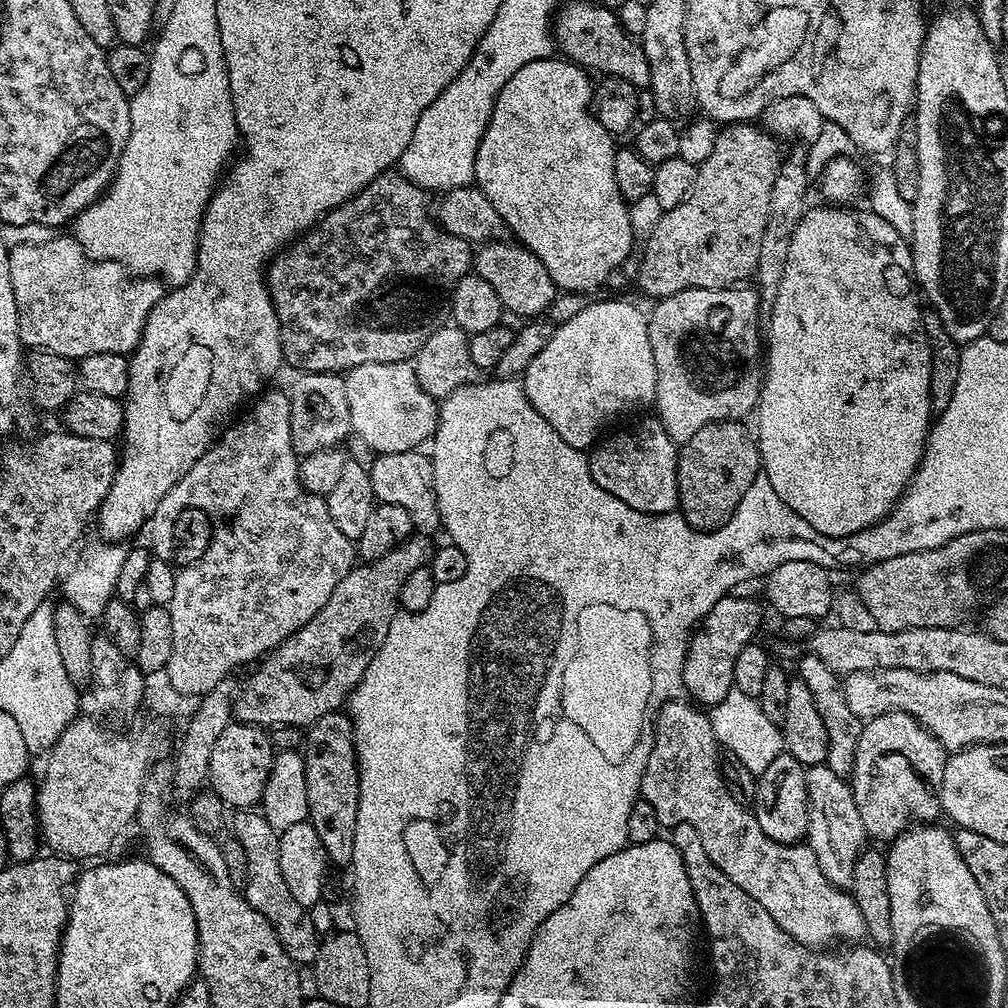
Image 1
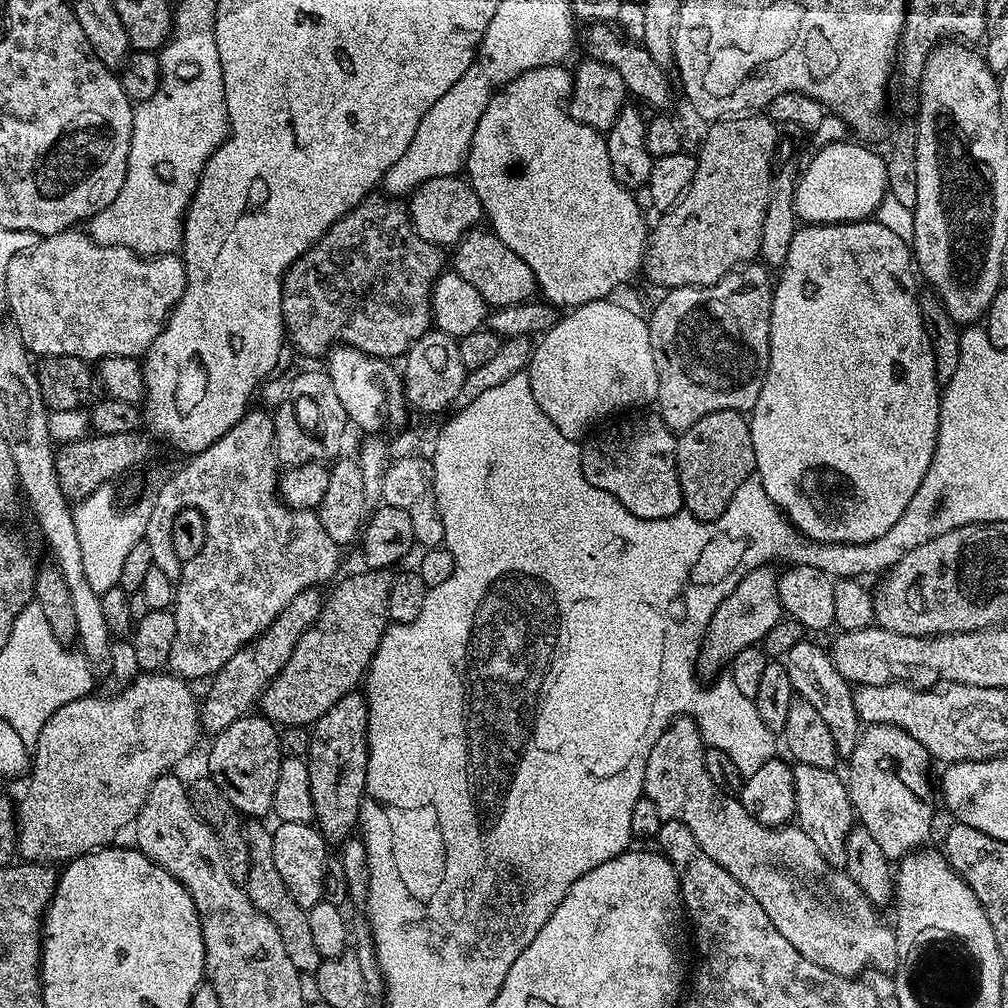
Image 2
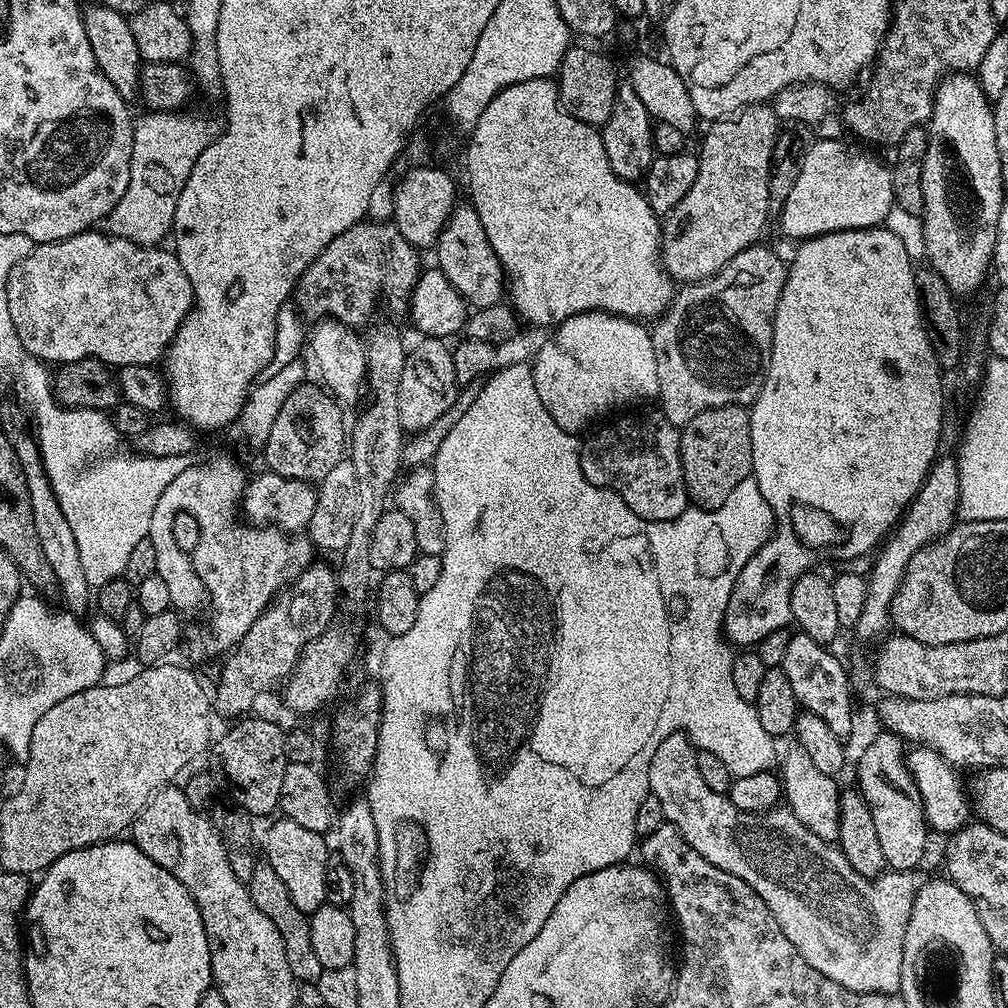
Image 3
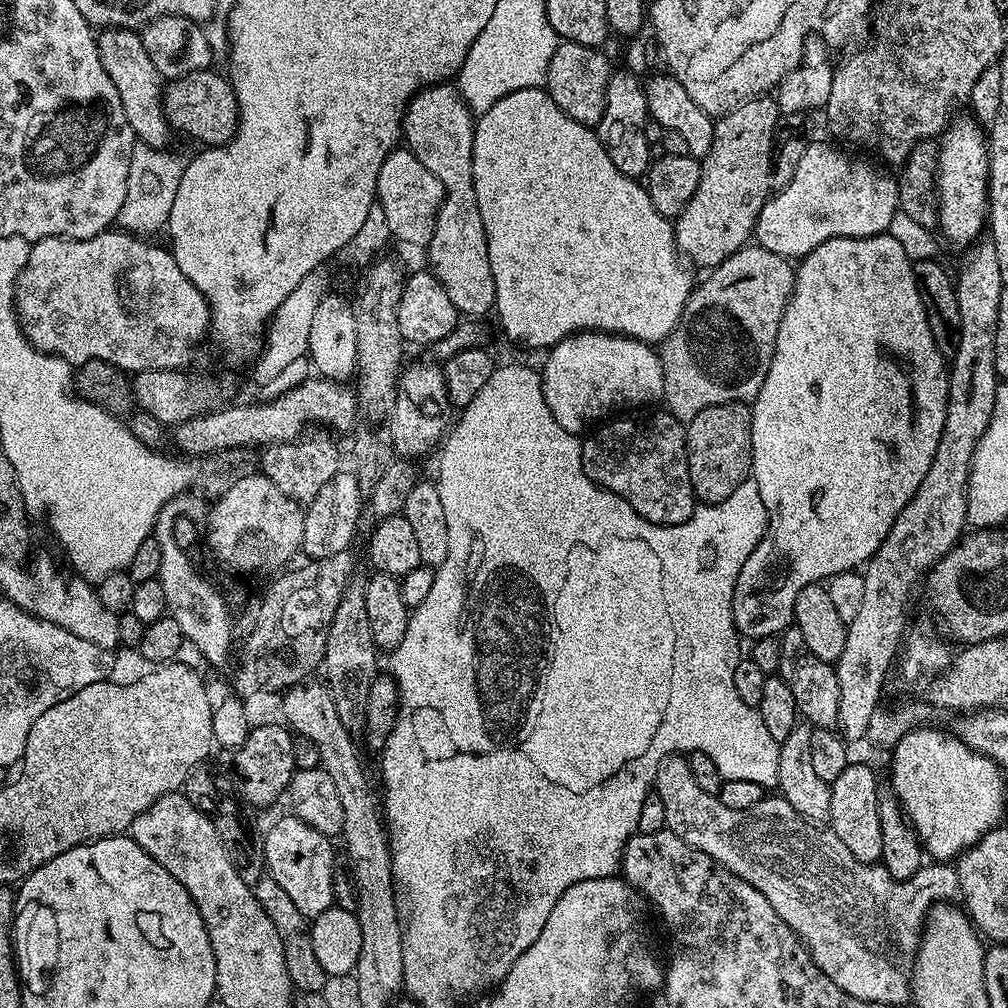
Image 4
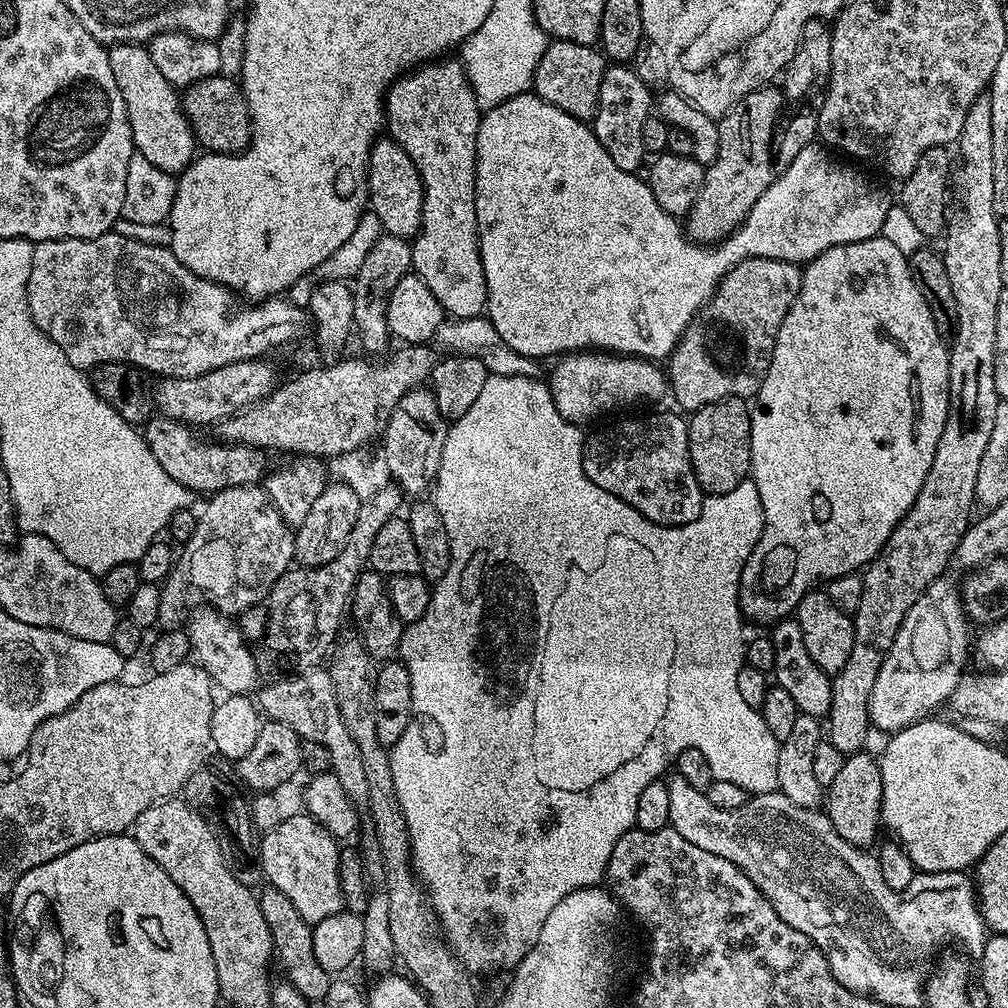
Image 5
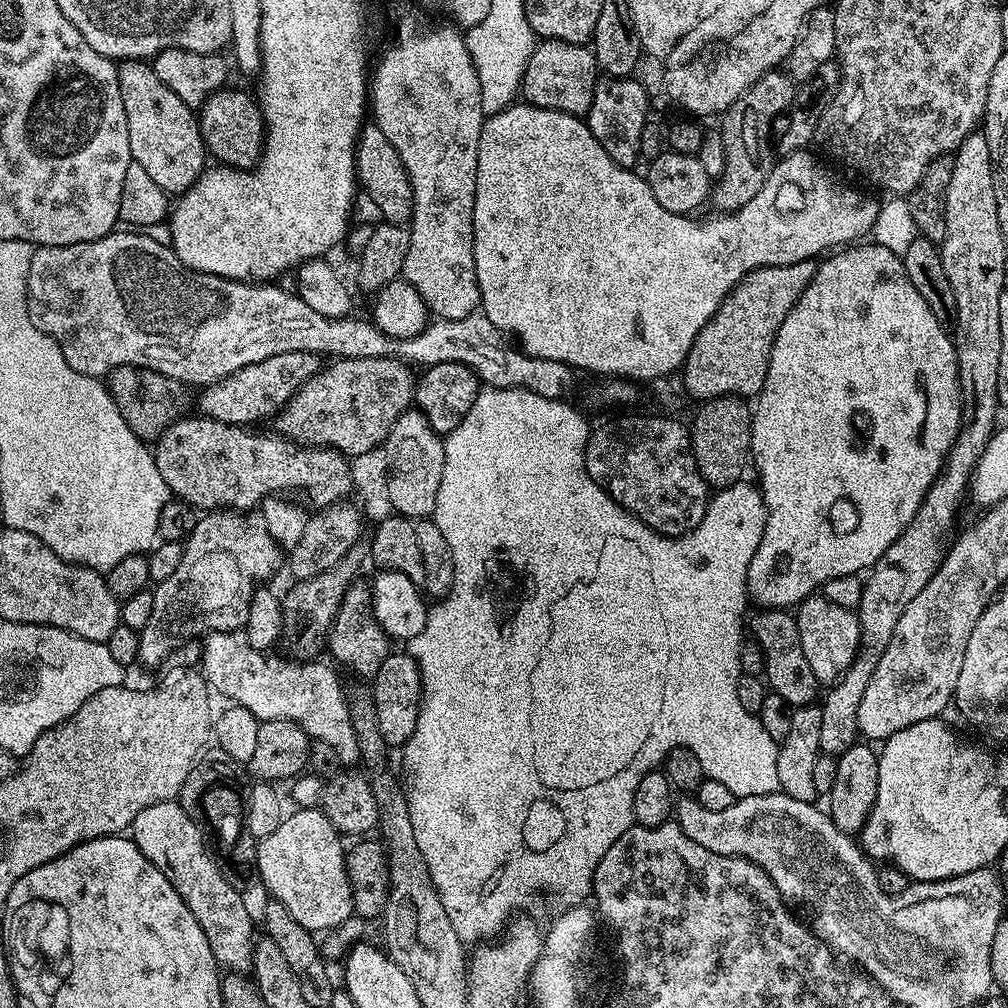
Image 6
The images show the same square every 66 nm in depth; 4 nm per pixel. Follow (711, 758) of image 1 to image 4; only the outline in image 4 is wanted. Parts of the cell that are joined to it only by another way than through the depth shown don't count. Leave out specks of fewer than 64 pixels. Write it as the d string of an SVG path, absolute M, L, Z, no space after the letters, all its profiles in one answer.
M680 754L666 756L656 766L654 791L662 798L662 806L666 809L666 827L678 834L682 842L694 846L694 850L702 850L702 854L750 882L750 886L774 906L778 918L794 930L812 955L812 961L834 986L862 1002L878 1002L881 1006L907 1005L911 1001L912 967L928 911L937 902L955 901L960 891L958 874L951 863L928 862L909 880L895 880L880 862L859 864L831 830L802 818L802 814L779 794L765 795L759 804L746 810L722 806L719 795L702 790L702 786L694 782L688 761Z

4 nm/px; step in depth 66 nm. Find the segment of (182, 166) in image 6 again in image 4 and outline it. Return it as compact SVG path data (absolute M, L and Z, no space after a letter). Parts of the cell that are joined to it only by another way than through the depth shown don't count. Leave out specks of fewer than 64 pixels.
M131 28L104 30L96 37L98 58L102 58L102 70L106 70L110 82L118 90L118 98L122 98L122 110L126 110L126 122L130 122L132 135L139 143L150 144L154 148L163 149L168 140L170 125L164 113L162 95L162 77L158 66L150 62L150 54L146 54L146 46L142 46L140 32Z

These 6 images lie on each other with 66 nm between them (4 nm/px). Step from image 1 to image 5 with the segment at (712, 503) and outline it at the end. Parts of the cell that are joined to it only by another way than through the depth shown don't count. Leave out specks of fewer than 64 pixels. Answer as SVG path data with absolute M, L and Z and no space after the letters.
M731 396L710 402L691 413L688 445L701 492L718 498L734 490L734 486L745 483L752 471L752 410L749 401L743 396Z

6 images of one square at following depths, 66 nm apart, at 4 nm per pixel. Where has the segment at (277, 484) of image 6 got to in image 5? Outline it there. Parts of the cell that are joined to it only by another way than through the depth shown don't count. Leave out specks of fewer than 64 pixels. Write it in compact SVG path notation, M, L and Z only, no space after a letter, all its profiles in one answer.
M159 414L153 415L142 428L144 441L150 446L150 454L158 458L158 466L162 466L174 482L186 486L193 494L222 492L243 484L259 485L265 479L270 465L269 457L263 451L247 448L244 444L203 440L196 432L199 431L189 425Z

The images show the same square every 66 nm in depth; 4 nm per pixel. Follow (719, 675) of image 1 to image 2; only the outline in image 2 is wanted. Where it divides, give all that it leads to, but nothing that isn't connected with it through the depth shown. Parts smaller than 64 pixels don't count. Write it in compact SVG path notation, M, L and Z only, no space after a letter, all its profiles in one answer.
M757 570L755 572L745 572L744 580L738 582L736 588L729 591L728 597L714 610L714 618L708 624L708 632L704 636L702 645L702 664L708 668L720 668L727 665L734 658L738 650L745 646L756 646L761 643L763 636L770 628L777 624L778 621L778 597L776 595L777 573L772 570Z

